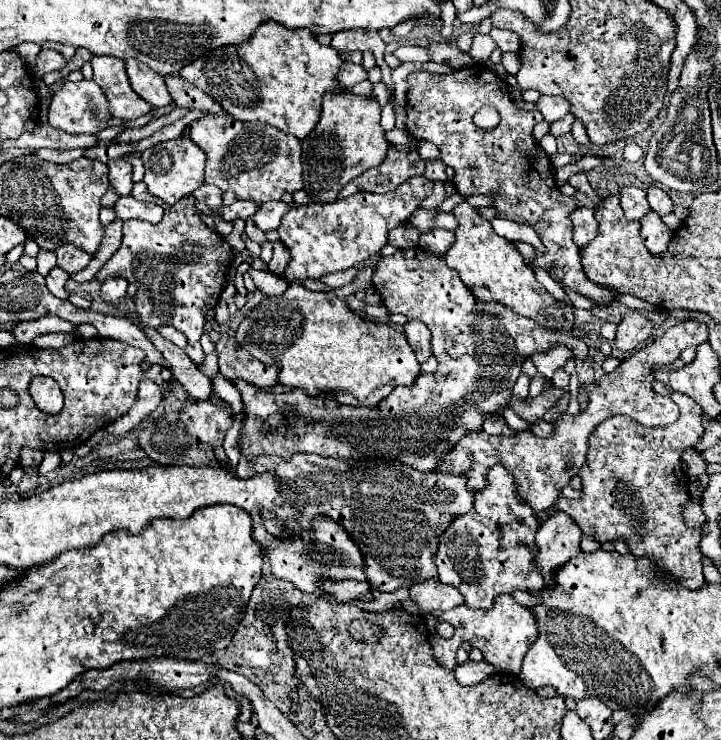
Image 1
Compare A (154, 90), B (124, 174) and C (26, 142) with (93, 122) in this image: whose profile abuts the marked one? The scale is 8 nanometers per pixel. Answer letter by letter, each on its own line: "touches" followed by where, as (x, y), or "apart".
A: apart
B: apart
C: touches (70, 132)

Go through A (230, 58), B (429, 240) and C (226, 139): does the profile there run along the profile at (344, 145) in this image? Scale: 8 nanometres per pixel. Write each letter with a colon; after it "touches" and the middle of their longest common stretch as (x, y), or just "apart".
A: touches (320, 110)
B: apart
C: touches (301, 164)

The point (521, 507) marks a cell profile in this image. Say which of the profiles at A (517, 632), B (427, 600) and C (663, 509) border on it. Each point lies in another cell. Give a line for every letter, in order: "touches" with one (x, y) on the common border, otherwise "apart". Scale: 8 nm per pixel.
A: touches (488, 608)
B: touches (455, 588)
C: touches (536, 519)

